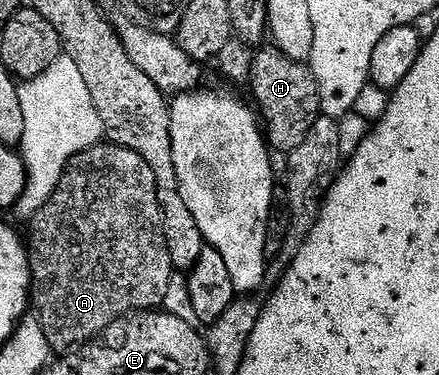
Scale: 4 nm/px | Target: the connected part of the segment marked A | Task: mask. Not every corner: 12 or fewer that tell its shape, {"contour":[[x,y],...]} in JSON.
{"contour":[[95,144],[27,228],[53,353],[159,309],[154,170]]}

